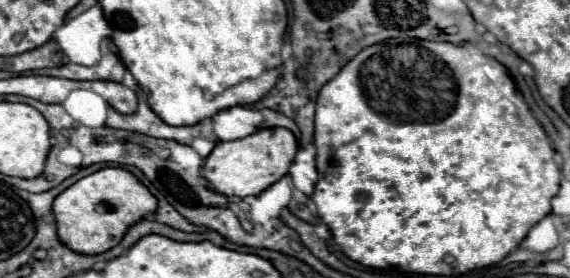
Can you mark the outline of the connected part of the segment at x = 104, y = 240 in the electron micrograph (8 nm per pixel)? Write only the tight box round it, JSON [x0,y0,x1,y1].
[52,167,158,255]

